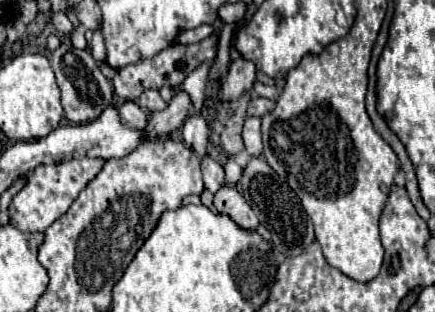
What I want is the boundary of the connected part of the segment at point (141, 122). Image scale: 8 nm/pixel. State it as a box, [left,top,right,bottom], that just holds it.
[119,101,147,129]

